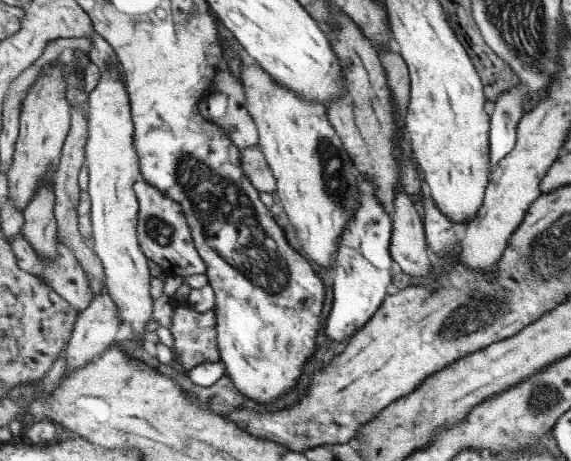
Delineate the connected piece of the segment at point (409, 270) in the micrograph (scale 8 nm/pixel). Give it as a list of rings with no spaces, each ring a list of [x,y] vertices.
[[[400,186],[391,213],[388,255],[400,270],[412,277],[430,277],[432,256],[428,252],[421,215]]]

